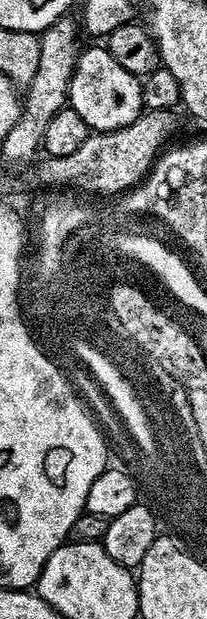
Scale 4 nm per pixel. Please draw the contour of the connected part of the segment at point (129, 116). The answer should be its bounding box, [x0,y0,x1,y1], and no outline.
[67,47,143,132]

